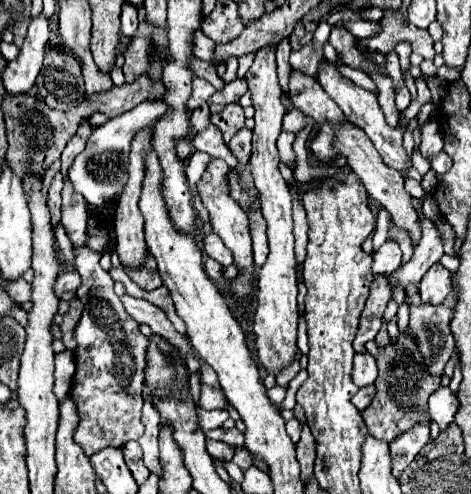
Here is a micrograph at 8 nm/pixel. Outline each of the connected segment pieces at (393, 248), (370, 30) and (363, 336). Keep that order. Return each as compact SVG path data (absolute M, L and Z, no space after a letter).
M386 240L374 254L374 274L392 274L394 270L398 270L400 260L402 260L402 252L398 242L394 240Z
M358 20L358 22L348 22L346 28L354 34L356 40L362 40L362 38L372 38L376 36L378 32L374 32L374 24L372 22L366 22L366 20Z
M360 318L360 326L358 326L358 334L354 338L354 350L356 352L364 352L364 344L368 340L374 340L374 336L378 334L382 326L382 318Z

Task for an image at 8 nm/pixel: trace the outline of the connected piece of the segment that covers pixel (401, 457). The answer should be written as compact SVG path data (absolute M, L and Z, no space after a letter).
M414 424L410 430L390 442L392 474L398 478L402 470L416 458L416 454L430 442L430 428L426 424Z

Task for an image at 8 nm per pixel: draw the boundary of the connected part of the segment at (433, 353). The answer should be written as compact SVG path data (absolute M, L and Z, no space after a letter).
M408 284L404 288L406 292L406 302L410 304L410 322L408 328L416 340L416 346L422 354L422 364L426 366L428 374L432 376L442 376L444 372L444 364L450 360L452 352L454 352L454 338L450 332L450 316L452 310L446 304L440 306L432 306L432 304L424 304L420 302L420 294L418 294L418 286L416 284Z

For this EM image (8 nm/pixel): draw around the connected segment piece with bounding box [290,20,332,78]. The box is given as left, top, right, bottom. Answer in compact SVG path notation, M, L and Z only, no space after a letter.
M322 20L308 44L304 44L300 50L292 51L290 54L290 66L306 76L318 78L318 68L324 62L324 44L328 42L332 26Z

